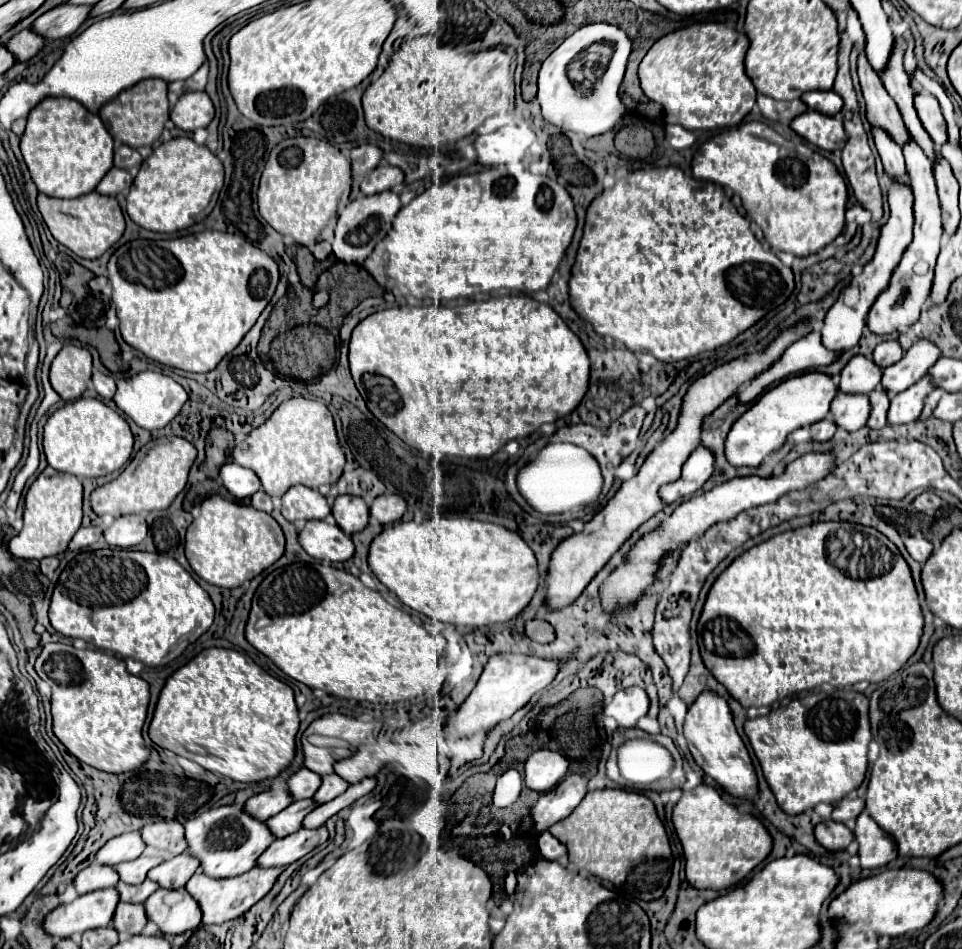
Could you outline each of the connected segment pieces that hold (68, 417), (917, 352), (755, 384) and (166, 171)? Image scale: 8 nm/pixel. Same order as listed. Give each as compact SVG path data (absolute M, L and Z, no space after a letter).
M80 397L76 401L66 403L60 407L48 423L44 425L44 453L48 465L56 471L70 473L76 477L104 477L122 469L134 447L134 435L130 431L128 421L104 405L100 399Z
M916 341L904 357L896 363L884 369L880 387L888 393L902 393L910 385L914 385L920 377L926 375L932 361L940 357L940 351L930 341Z
M814 329L808 335L794 341L784 351L784 355L778 361L774 361L774 365L770 365L764 373L760 373L754 381L746 383L738 393L740 403L754 401L772 383L784 381L784 379L788 379L792 375L800 375L800 373L806 373L806 371L816 369L816 367L828 367L834 361L838 361L842 357L842 353L844 351L826 349L822 345L820 331Z
M176 137L158 145L142 163L126 197L126 211L134 223L148 231L174 233L204 221L212 213L222 185L224 167L220 159L206 145L194 143L190 137Z

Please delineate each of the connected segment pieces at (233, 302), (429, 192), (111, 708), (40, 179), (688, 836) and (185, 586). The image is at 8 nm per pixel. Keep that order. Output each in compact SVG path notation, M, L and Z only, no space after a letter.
M202 231L178 239L136 239L124 243L110 257L108 279L114 289L112 299L120 319L120 333L128 345L162 365L190 373L208 373L224 355L236 349L248 329L252 329L272 299L280 273L276 261L242 235Z
M506 165L484 169L474 175L458 175L432 185L410 205L400 209L392 231L384 239L388 251L386 275L402 297L428 298L434 306L440 305L440 301L498 289L530 295L548 287L552 273L572 241L574 229L576 211L572 197L546 175L534 175L528 169L510 171Z
M48 643L42 647L40 657L36 659L36 673L52 687L54 735L74 757L106 773L126 773L140 767L148 759L150 749L142 739L142 725L150 701L148 683L128 673L122 659L98 649L80 651L70 643Z
M48 97L28 115L20 149L38 191L60 199L76 199L94 191L114 165L114 141L102 119L66 97Z
M702 783L692 791L684 791L674 807L672 823L684 847L686 879L696 889L724 891L738 885L772 851L768 829L752 813L740 813L734 803L724 801L712 785Z
M106 547L106 549L98 549L98 551L80 551L80 553L76 553L66 563L66 567L62 569L60 579L56 583L56 589L54 589L54 595L52 595L52 603L50 603L50 623L52 623L52 627L58 633L62 633L66 637L72 637L72 639L80 637L80 639L84 639L86 643L92 643L98 649L108 649L108 653L138 659L138 661L142 661L148 667L158 667L176 659L202 633L206 633L210 629L212 621L214 621L214 603L212 603L210 595L194 581L194 577L176 559L170 559L170 557L158 555L158 553L132 551L132 549L112 549L112 547Z

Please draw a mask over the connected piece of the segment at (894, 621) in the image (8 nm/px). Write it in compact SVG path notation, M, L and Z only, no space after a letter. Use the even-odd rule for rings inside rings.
M820 521L780 533L732 561L710 589L698 621L704 665L748 709L782 701L790 693L822 683L880 683L918 649L924 615L912 571L898 547L874 527L848 521Z

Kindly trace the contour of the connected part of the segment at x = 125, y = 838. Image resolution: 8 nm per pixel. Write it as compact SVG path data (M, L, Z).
M124 833L110 839L98 853L96 861L104 865L118 865L124 861L138 859L146 849L146 843L140 833Z

